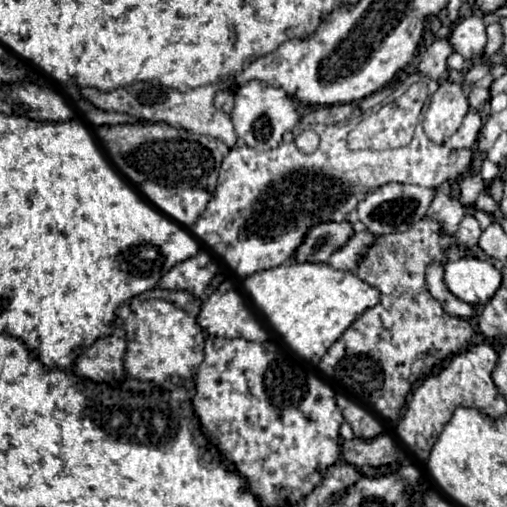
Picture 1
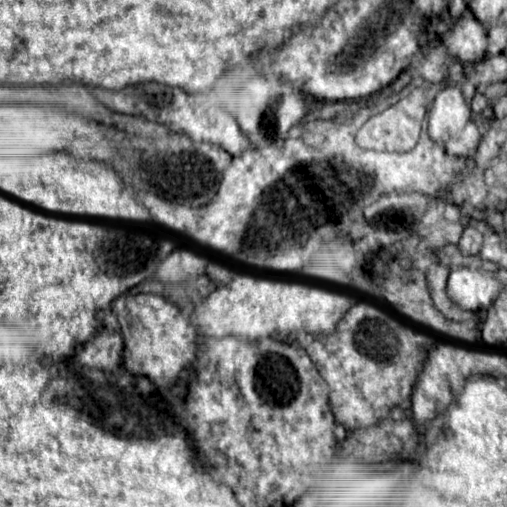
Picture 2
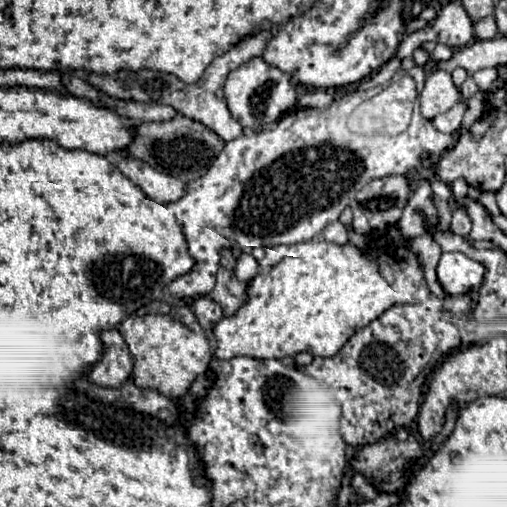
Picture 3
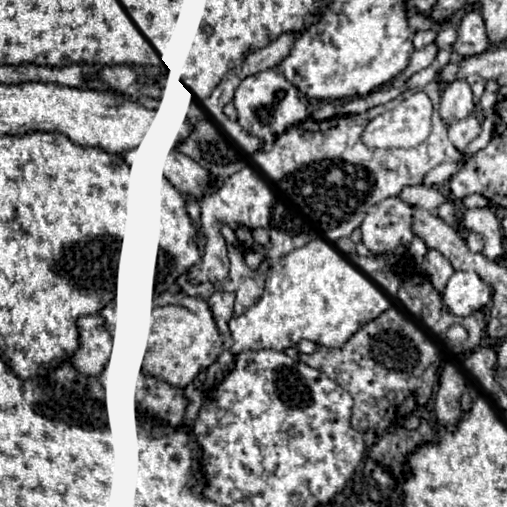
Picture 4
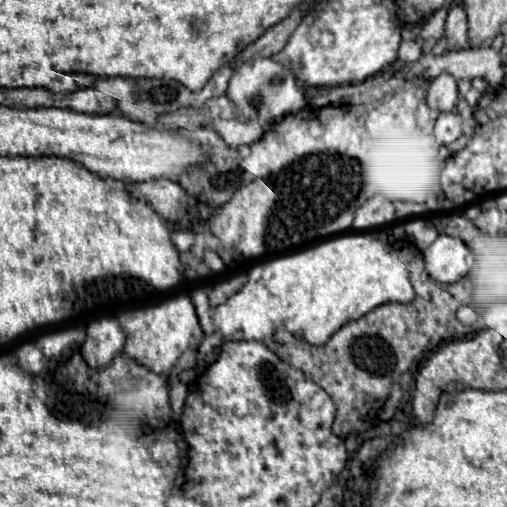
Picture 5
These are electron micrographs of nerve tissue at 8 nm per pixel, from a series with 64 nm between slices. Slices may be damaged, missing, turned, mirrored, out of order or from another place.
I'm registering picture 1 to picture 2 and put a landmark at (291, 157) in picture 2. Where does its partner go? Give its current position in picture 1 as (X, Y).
(285, 159)

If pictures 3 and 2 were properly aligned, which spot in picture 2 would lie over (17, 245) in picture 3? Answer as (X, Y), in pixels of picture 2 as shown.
(9, 227)

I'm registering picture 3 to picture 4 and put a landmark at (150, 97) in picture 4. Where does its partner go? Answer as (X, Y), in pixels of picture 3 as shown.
(139, 104)

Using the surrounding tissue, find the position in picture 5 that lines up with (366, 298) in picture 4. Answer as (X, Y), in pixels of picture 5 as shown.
(348, 298)

